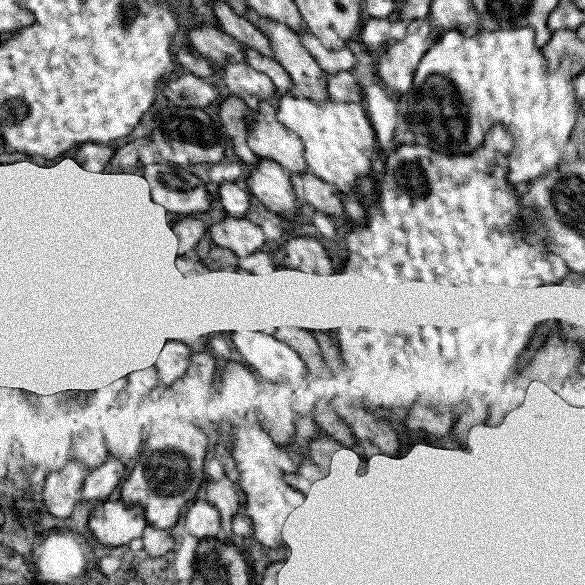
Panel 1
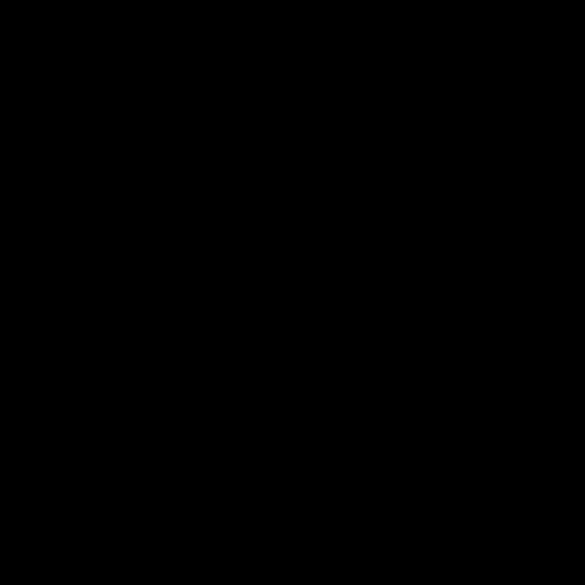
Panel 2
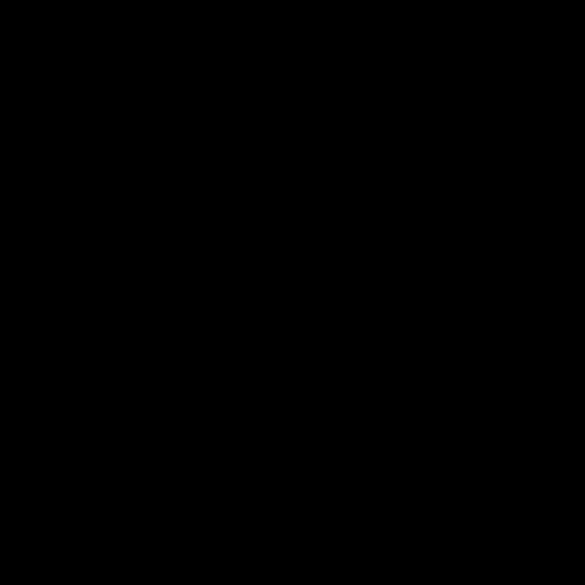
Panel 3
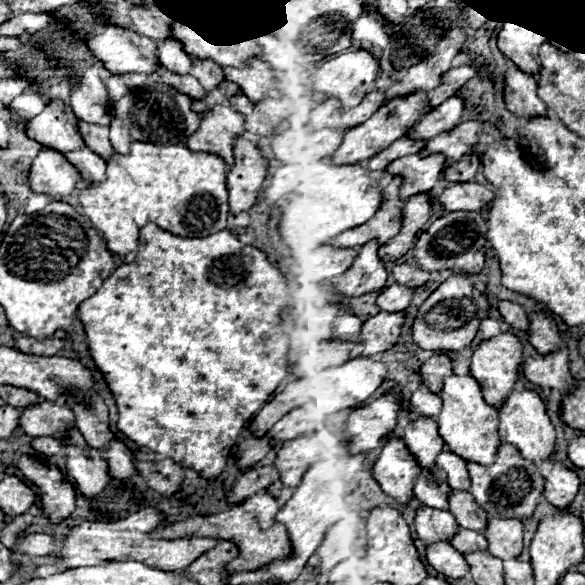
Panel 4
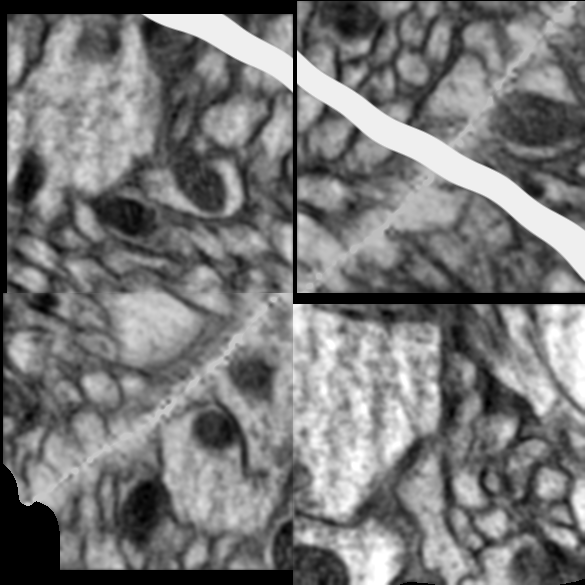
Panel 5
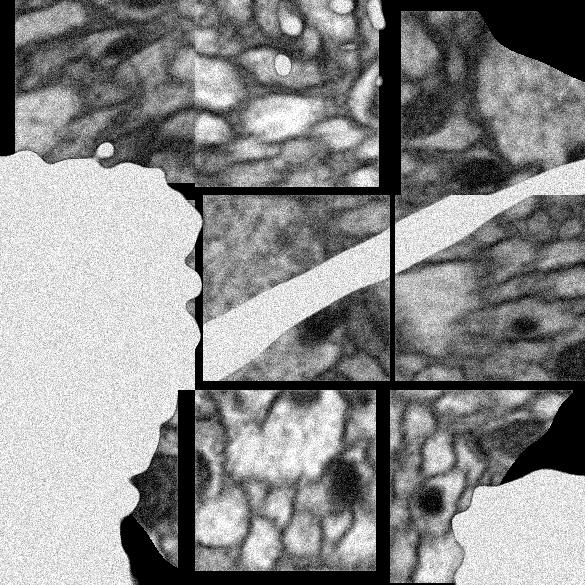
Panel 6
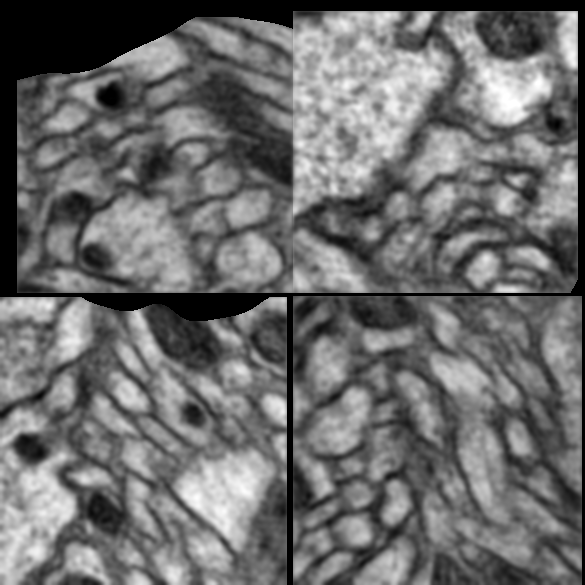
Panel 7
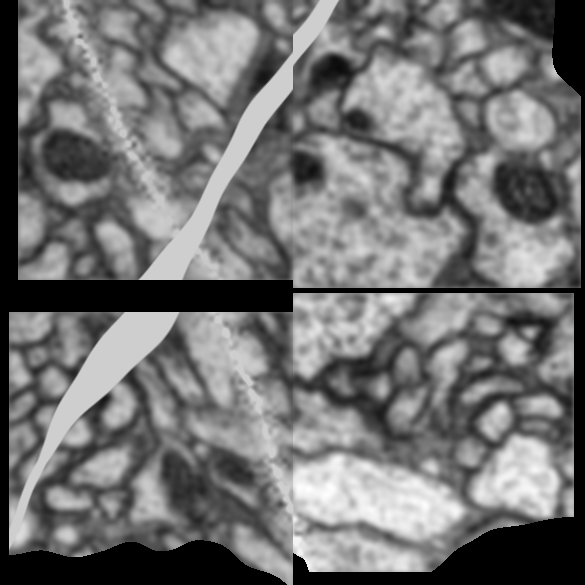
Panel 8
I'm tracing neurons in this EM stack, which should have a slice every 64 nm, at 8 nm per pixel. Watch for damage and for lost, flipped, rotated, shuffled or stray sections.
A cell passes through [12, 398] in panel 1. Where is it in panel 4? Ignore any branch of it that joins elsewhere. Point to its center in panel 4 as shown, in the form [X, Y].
[556, 547]

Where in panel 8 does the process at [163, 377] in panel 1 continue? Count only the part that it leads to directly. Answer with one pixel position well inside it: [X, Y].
[71, 341]

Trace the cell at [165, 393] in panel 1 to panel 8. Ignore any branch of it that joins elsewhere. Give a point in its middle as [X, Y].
[51, 384]

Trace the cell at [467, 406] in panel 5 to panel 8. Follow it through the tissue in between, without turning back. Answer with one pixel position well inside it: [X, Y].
[378, 388]

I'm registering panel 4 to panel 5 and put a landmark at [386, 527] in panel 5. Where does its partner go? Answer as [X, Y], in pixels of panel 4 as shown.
[60, 336]

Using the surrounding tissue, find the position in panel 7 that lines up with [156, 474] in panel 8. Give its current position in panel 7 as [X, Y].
[428, 576]

